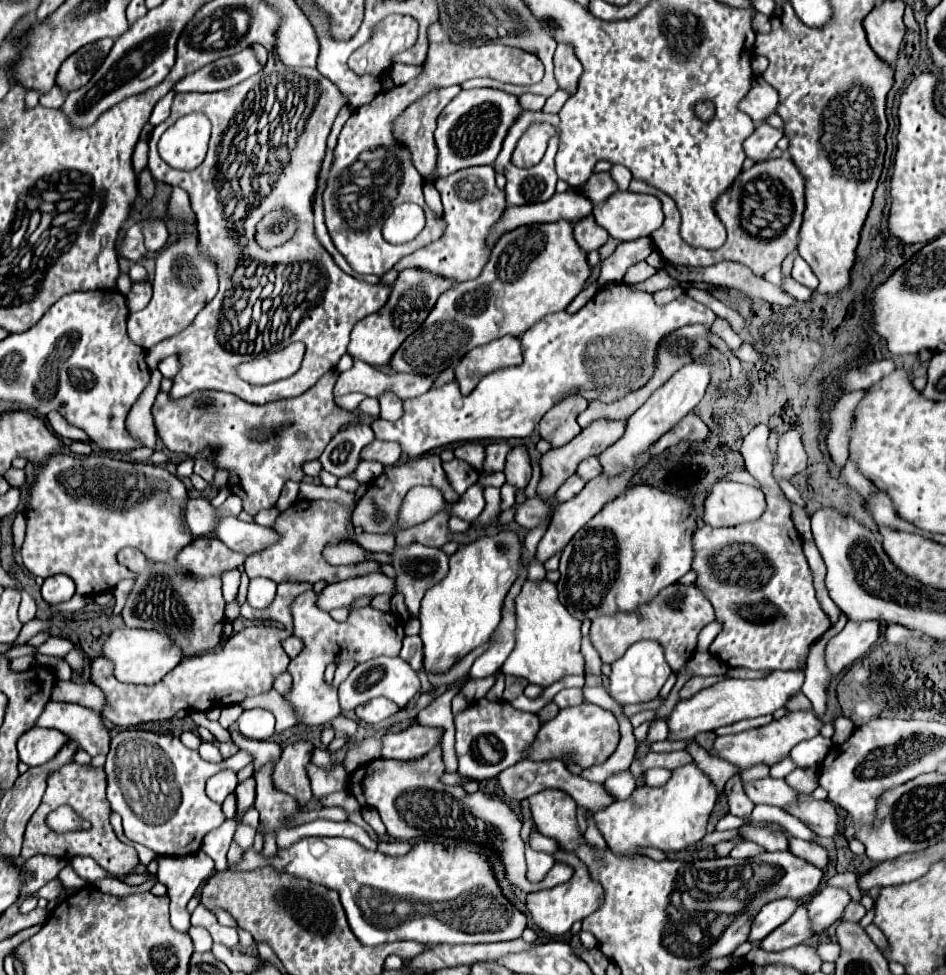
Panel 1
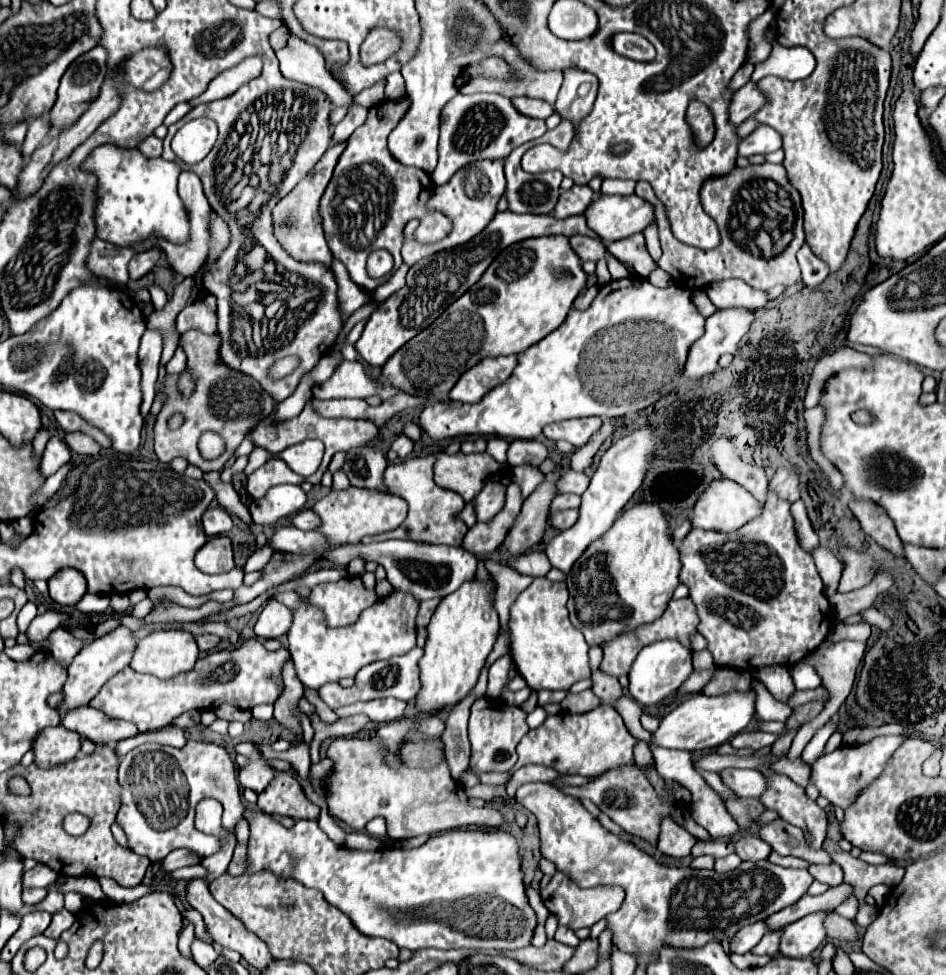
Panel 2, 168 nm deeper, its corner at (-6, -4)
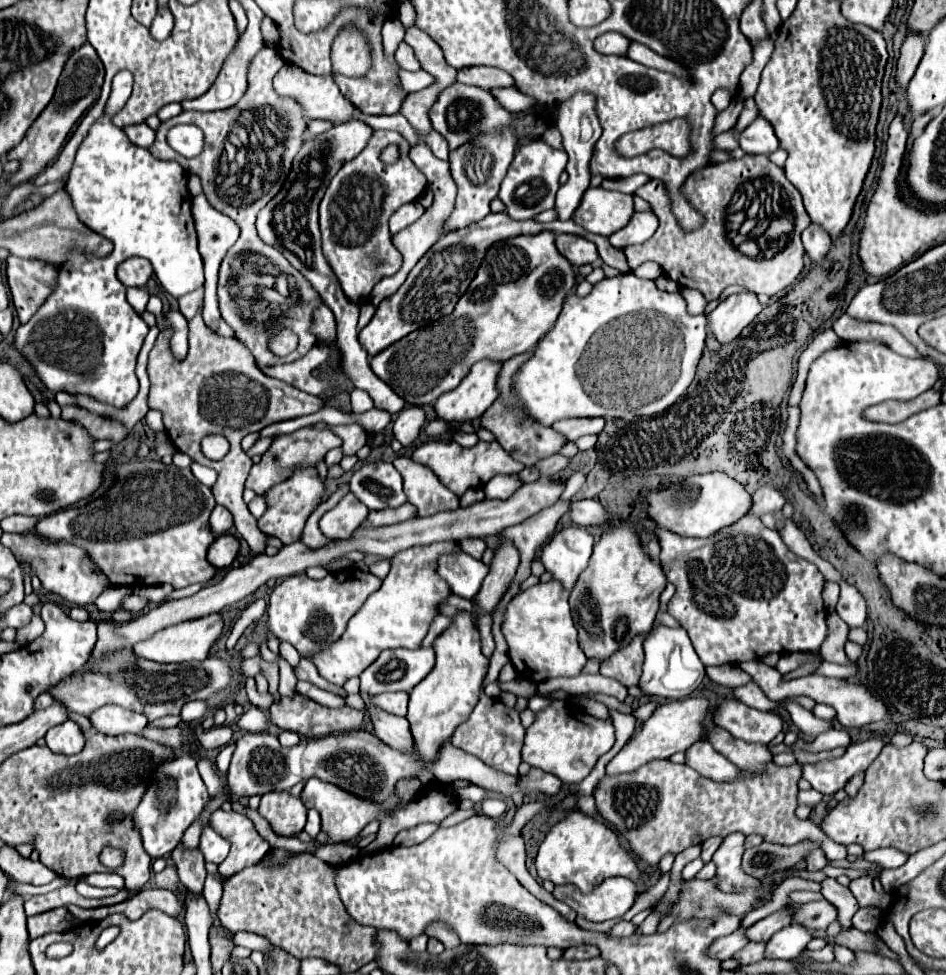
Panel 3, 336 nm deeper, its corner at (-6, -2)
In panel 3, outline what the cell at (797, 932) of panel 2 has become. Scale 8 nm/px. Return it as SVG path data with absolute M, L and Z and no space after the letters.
M792 923L772 935L772 941L766 943L764 957L766 959L798 959L810 941L810 933L806 927Z

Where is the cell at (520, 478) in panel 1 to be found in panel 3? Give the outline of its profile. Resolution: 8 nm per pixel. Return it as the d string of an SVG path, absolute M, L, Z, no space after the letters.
M534 351L522 353L522 355L516 355L514 359L508 359L506 363L502 363L502 369L500 369L500 375L498 375L498 399L480 417L480 425L484 429L492 431L494 437L496 437L496 441L506 449L506 453L512 455L516 461L524 463L526 467L532 467L538 461L542 461L542 459L558 453L568 443L568 439L562 433L554 431L552 427L540 425L538 421L534 421L532 417L528 417L526 411L518 405L518 397L514 395L514 379L512 377L522 367L522 363L526 363L532 357L532 353Z

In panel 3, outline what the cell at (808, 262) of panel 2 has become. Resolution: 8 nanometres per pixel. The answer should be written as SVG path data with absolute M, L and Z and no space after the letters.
M810 223L802 231L802 243L804 243L804 249L810 255L812 263L820 263L826 257L826 251L830 249L832 239L826 231L822 231L822 227L818 223Z

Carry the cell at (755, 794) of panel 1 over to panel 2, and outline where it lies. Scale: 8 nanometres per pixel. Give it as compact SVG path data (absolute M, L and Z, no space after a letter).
M724 769L720 777L738 797L760 799L768 789L768 781L758 769Z

